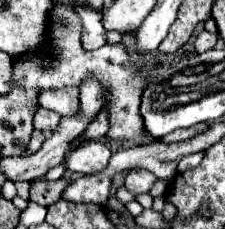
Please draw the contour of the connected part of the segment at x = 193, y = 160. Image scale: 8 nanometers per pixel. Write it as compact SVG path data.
M200 151L184 157L178 164L177 170L182 173L188 169L198 166L205 156L205 151Z

